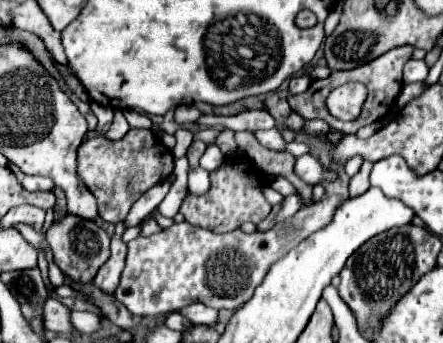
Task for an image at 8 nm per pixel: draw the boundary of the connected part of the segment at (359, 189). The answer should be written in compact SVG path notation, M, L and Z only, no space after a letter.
M362 163L358 175L354 175L354 177L350 179L350 187L348 187L350 197L358 197L358 195L362 195L362 193L368 191L368 187L370 187L370 183L368 183L368 173L370 173L370 169L372 169L372 163Z

